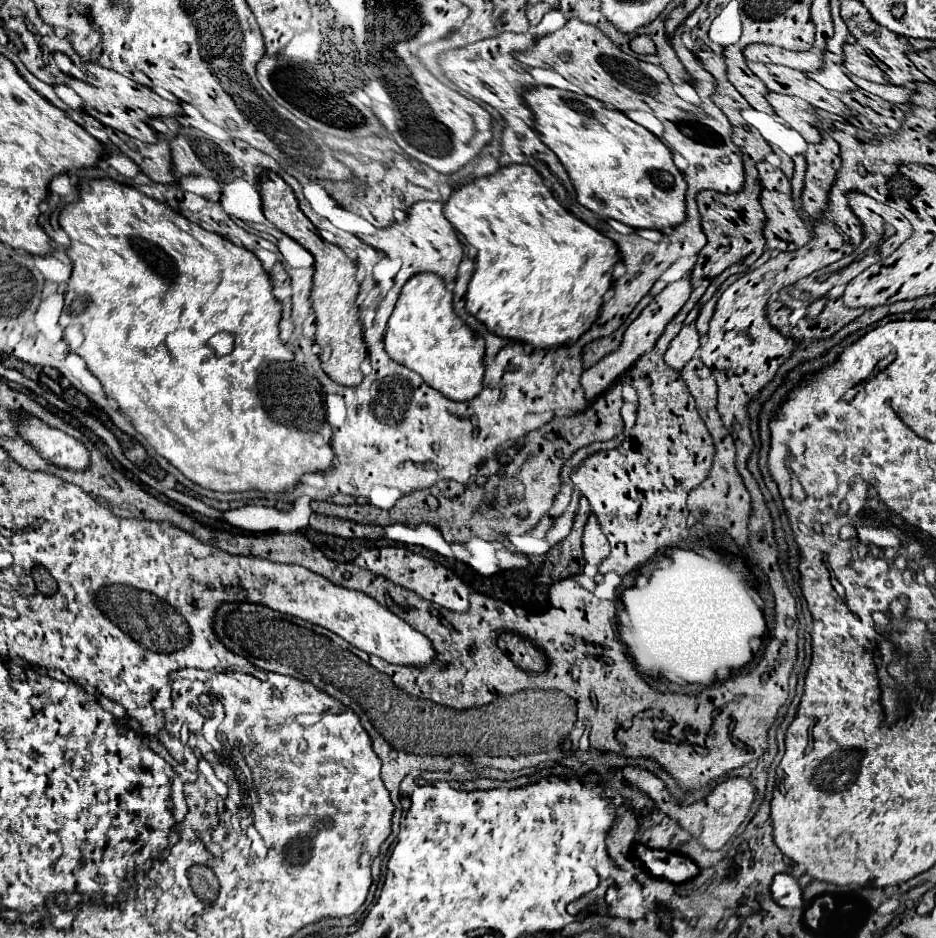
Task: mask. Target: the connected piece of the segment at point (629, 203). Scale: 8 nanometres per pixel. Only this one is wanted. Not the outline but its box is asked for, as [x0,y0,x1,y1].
[524,86,686,230]

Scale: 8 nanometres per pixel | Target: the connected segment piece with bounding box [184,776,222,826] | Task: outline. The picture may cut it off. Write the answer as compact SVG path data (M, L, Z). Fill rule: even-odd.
M198 776L198 779L190 784L184 784L184 794L186 796L186 804L188 804L188 812L196 810L196 812L204 812L212 814L210 818L218 820L218 826L221 826L221 818L217 814L217 803L222 799L215 793L212 787L206 782L204 776Z

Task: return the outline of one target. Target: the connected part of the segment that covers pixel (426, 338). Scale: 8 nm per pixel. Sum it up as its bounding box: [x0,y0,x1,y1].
[384,272,484,400]

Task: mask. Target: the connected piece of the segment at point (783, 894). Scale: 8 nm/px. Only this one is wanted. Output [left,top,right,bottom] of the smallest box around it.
[770,874,802,908]

